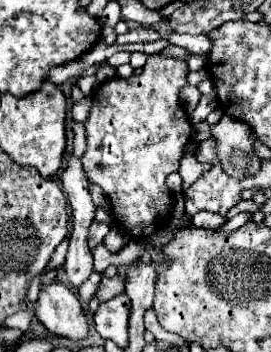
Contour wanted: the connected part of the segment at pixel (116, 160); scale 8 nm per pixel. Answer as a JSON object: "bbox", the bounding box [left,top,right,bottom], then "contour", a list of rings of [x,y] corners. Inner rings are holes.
{"bbox":[81,54,192,238],"contour":[[[158,54],[148,56],[140,74],[130,78],[106,80],[94,98],[94,106],[86,120],[86,151],[81,158],[82,166],[92,184],[98,184],[108,198],[112,198],[112,214],[116,220],[132,230],[136,238],[152,236],[162,224],[166,224],[172,206],[172,194],[166,186],[166,176],[176,172],[184,146],[192,136],[188,114],[180,106],[180,88],[186,84],[188,66],[180,60],[164,60]]]}

